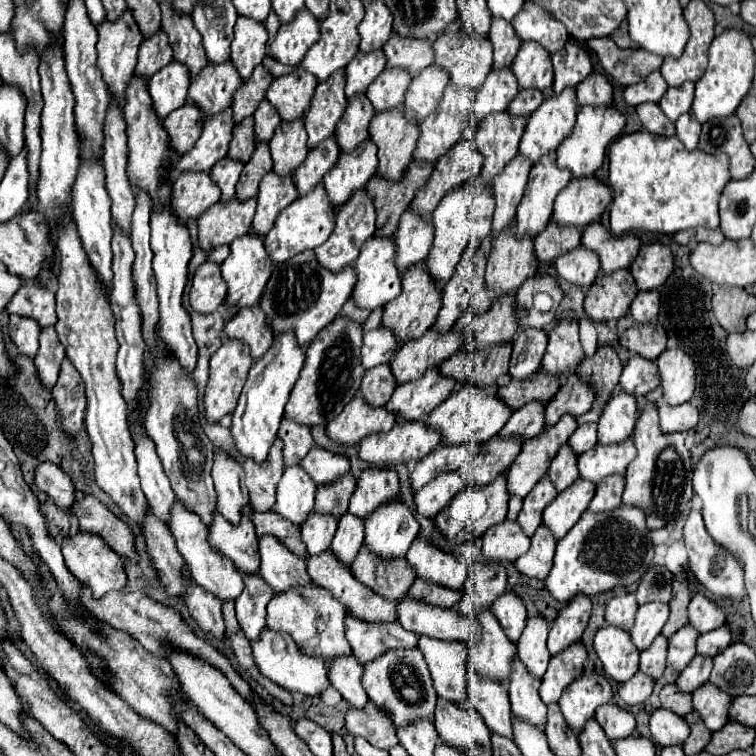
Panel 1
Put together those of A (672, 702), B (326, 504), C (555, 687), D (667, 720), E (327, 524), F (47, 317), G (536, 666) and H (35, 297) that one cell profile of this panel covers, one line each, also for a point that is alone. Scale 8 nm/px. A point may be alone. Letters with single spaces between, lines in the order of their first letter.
A
B
C
D
E
F H
G

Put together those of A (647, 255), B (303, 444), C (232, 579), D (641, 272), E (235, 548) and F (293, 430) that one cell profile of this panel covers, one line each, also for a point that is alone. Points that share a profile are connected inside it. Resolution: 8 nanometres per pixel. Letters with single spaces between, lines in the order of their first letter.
A D
B F
C
E

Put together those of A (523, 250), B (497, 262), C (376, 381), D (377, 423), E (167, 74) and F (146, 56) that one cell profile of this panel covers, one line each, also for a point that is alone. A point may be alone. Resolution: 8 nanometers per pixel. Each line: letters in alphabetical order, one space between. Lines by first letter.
A B
C
D
E
F

